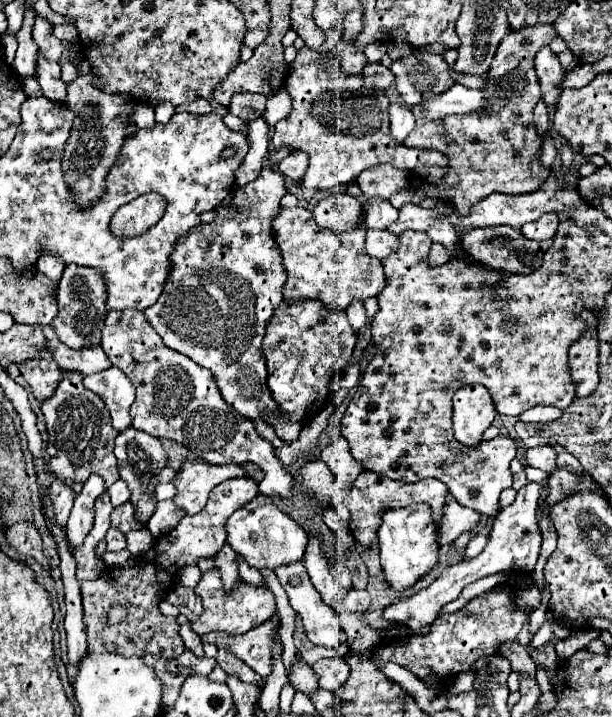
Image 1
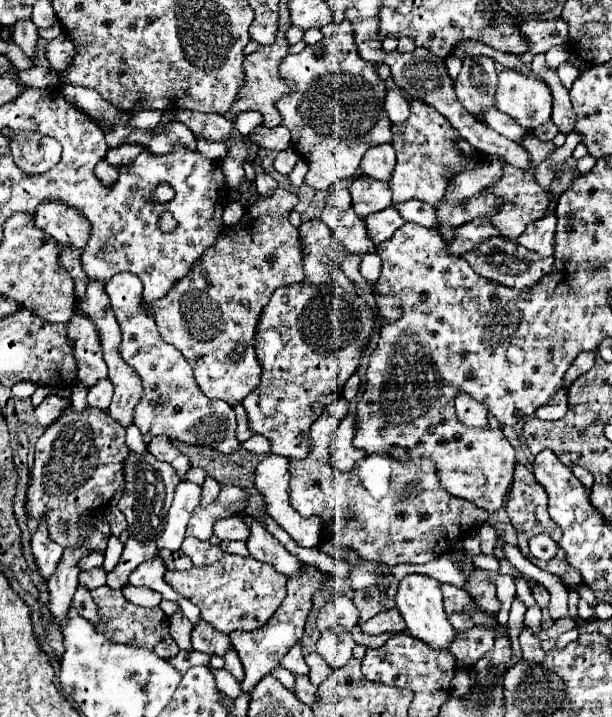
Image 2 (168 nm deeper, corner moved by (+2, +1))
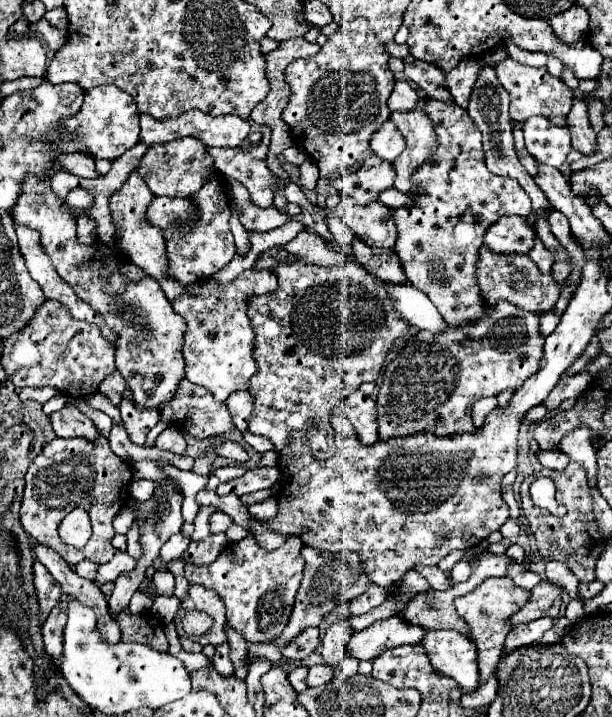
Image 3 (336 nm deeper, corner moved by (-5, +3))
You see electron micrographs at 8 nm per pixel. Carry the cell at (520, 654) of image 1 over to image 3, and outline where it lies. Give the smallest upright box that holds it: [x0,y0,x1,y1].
[416,566,454,590]

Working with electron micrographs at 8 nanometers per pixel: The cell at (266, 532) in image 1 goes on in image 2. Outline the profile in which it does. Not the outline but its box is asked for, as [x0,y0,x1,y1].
[213,516,249,540]

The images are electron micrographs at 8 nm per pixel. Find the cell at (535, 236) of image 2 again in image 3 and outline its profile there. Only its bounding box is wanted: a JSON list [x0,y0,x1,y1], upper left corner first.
[528,236,554,274]

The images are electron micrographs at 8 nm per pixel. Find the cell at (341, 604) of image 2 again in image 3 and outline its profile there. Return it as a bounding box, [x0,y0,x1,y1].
[322,620,352,672]

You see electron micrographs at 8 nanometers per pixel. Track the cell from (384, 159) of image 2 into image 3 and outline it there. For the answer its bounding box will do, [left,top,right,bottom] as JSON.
[370,120,406,162]

